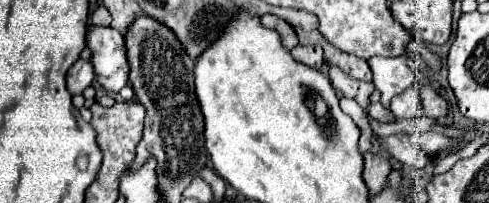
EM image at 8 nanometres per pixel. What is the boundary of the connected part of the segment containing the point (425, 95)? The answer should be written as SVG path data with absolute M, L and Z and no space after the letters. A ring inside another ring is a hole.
M417 81L413 84L413 87L420 91L420 101L422 101L422 107L424 107L424 113L432 119L440 119L446 115L446 101L432 89L430 84L421 85Z

